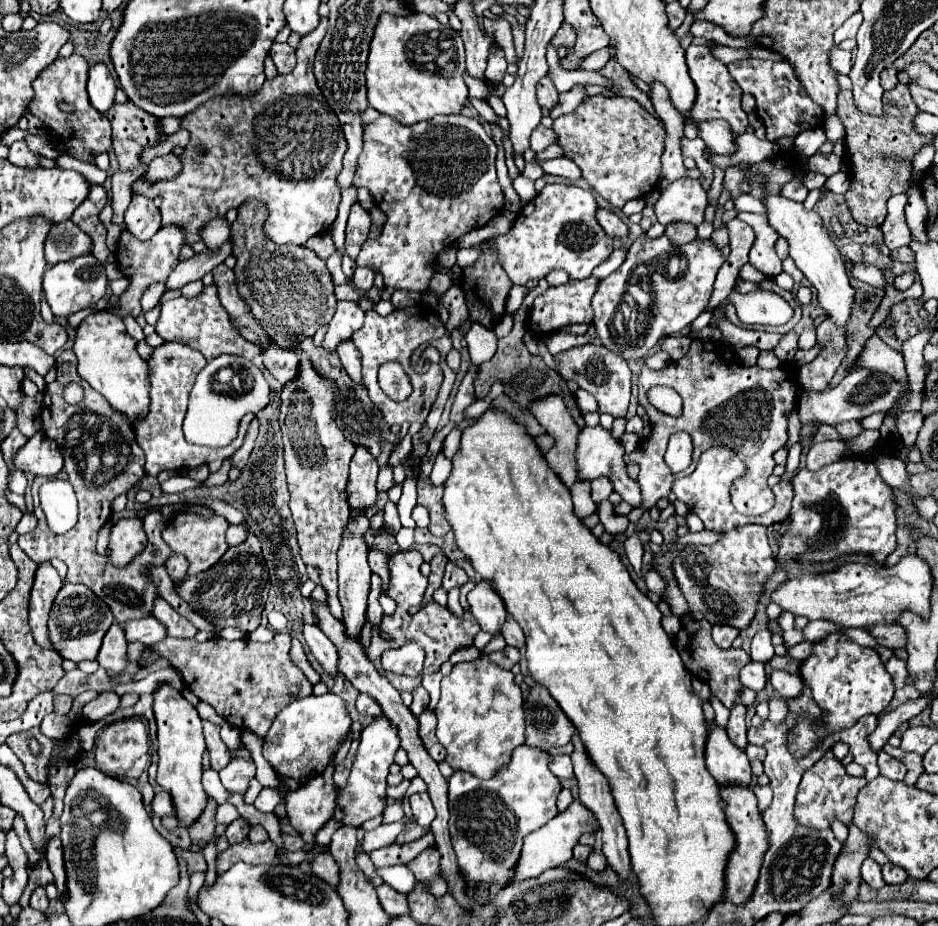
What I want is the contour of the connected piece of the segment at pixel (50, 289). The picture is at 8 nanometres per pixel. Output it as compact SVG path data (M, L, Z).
M82 255L82 257L70 259L70 261L56 263L48 271L44 271L42 289L44 289L44 297L46 297L52 313L56 317L64 319L80 309L96 307L98 299L102 299L102 295L106 293L106 285L108 285L108 279L106 279L104 265L100 265L100 261L94 255Z

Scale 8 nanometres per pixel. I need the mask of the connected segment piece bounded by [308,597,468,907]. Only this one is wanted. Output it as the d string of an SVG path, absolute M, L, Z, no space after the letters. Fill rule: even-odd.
M308 597L308 601L310 601L310 605L312 605L312 613L318 617L318 627L330 637L330 641L332 641L332 643L336 645L336 649L338 649L338 671L340 671L360 693L370 695L370 697L382 707L384 715L388 715L388 717L392 719L392 723L396 723L396 727L400 727L402 749L408 751L410 763L418 769L418 775L426 781L428 793L430 793L432 803L434 803L434 809L436 809L436 819L432 821L430 831L432 831L434 837L436 837L436 847L442 851L440 871L444 871L444 875L446 875L446 879L448 879L448 883L450 883L448 887L452 887L452 893L456 895L456 899L460 899L460 903L464 903L464 907L466 907L466 905L468 905L468 901L466 901L466 897L464 897L466 885L464 885L464 881L462 881L460 875L458 875L458 863L456 863L456 855L454 855L454 851L452 851L450 831L448 831L448 781L442 777L442 773L438 771L438 763L428 755L426 747L424 747L422 741L420 741L420 735L418 735L418 719L412 715L412 711L410 711L408 707L402 705L400 693L388 683L388 679L384 679L384 675L380 675L380 673L376 671L376 667L372 665L372 661L366 657L362 643L346 631L346 627L344 627L342 621L336 621L336 619L334 619L334 615L330 613L326 601L316 601L316 599L312 599L312 597Z

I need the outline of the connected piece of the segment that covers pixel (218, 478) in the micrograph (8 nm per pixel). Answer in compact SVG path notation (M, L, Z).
M225 459L221 468L215 472L215 473L210 473L208 476L208 479L203 483L203 487L213 487L213 486L219 486L225 483L228 479L228 473L231 469L231 461L230 459Z

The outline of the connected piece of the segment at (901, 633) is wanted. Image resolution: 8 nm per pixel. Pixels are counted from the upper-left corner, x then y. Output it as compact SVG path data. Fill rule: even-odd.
M884 625L884 627L872 627L872 631L870 631L876 639L878 639L878 643L880 645L884 645L884 647L890 647L890 649L898 649L898 647L906 647L906 639L908 639L908 635L906 635L906 629L902 627L902 625Z

